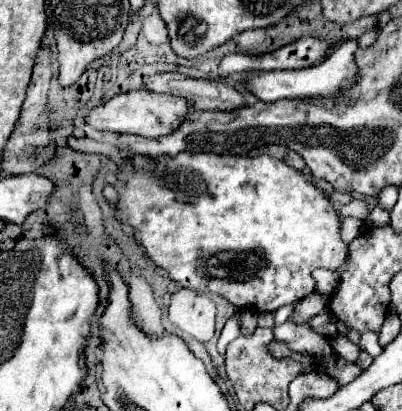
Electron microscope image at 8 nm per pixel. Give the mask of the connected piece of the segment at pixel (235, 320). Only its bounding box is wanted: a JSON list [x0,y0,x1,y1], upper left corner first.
[216,311,242,357]

